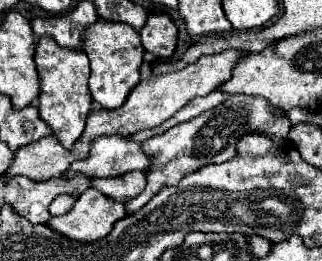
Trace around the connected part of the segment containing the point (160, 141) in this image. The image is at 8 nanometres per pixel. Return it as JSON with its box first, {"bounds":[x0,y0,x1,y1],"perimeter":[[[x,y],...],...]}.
{"bounds":[129,96,291,212],"perimeter":[[[227,96],[227,104],[223,104],[223,108],[213,108],[211,112],[203,112],[195,116],[193,120],[181,122],[175,128],[143,142],[141,148],[151,162],[149,168],[145,170],[147,186],[129,204],[129,210],[137,212],[159,192],[161,186],[177,184],[183,178],[183,174],[193,172],[195,168],[231,160],[231,156],[235,154],[235,144],[239,136],[243,136],[243,132],[259,130],[263,134],[285,138],[289,128],[291,128],[291,122],[287,120],[287,116],[283,116],[283,120],[275,120],[275,116],[271,116],[271,104],[267,100],[259,96]]]}

